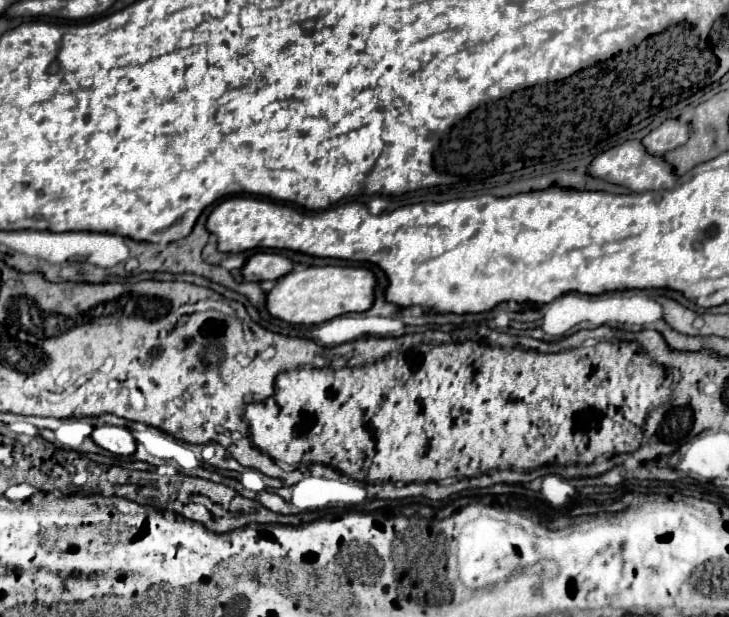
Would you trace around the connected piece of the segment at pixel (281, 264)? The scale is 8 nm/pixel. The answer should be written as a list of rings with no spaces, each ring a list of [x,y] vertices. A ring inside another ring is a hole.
[[[257,252],[253,254],[243,266],[243,278],[247,282],[261,282],[261,280],[279,280],[293,270],[293,260],[273,252]]]

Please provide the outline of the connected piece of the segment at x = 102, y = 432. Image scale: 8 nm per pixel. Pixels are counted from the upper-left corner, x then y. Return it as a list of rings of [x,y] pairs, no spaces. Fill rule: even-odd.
[[[95,426],[91,432],[91,438],[97,446],[109,450],[111,454],[121,454],[121,456],[131,456],[135,452],[135,438],[127,428],[121,426]]]

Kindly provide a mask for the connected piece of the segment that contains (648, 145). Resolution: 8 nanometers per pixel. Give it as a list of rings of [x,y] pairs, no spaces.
[[[665,120],[661,126],[657,126],[655,130],[651,130],[641,144],[645,146],[645,150],[659,158],[669,150],[675,150],[677,146],[687,142],[687,124],[679,122],[679,120]]]

